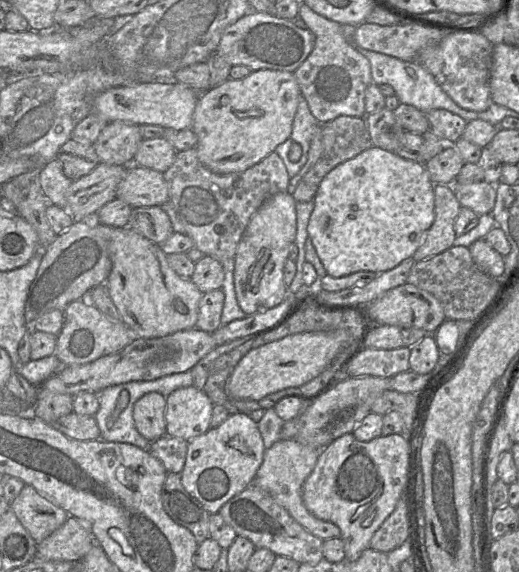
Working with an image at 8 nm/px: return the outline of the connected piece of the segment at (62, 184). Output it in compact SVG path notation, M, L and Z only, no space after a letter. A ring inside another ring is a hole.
M54 158L40 169L38 181L48 203L66 208L66 193L73 181L64 174L58 158Z

